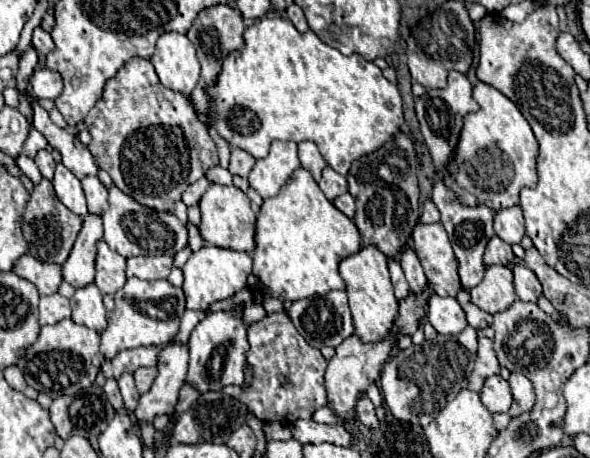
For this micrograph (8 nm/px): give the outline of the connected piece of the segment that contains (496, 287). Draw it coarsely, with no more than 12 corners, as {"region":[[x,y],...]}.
{"region":[[487,266],[471,302],[495,314],[515,302],[513,272]]}

